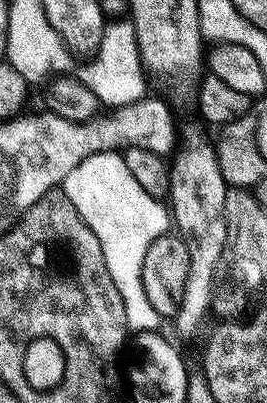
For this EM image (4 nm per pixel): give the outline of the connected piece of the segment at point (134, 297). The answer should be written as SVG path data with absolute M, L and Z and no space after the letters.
M77 167L62 184L62 193L78 209L82 221L90 225L94 237L102 245L102 257L106 257L106 269L110 269L110 281L122 293L122 305L126 305L126 321L129 332L156 333L161 330L162 316L150 305L146 289L142 285L142 261L146 261L146 249L158 236L170 227L170 211L157 196L146 193L134 179L80 179Z

